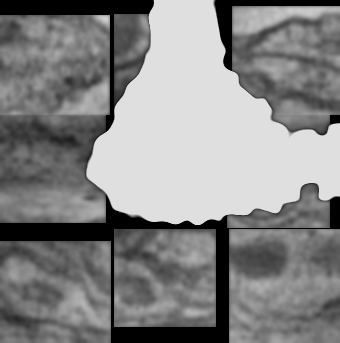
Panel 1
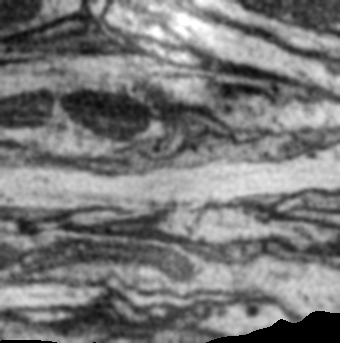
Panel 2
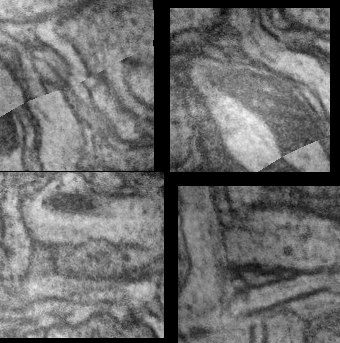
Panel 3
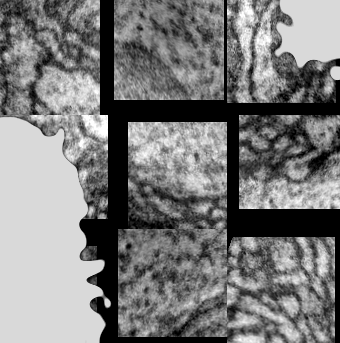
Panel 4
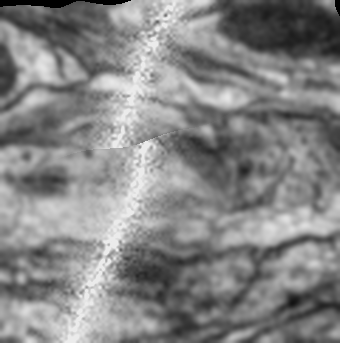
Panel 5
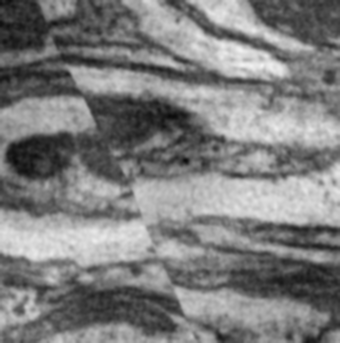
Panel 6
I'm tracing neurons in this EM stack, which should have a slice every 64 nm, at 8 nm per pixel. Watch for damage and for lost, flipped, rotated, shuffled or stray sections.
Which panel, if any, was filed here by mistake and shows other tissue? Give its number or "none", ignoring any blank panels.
4

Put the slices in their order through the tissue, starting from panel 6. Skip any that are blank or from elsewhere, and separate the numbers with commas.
6, 2, 1, 5, 3

